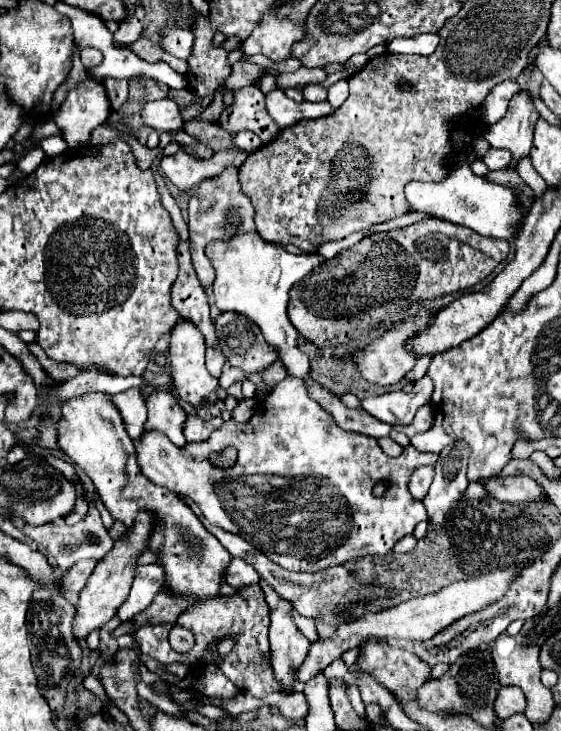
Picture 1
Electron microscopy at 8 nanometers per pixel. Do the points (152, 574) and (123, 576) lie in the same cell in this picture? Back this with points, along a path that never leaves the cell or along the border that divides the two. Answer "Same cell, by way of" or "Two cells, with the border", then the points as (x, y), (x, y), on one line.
Two cells, with the border (117, 615), (118, 609), (122, 606), (122, 603), (126, 601), (128, 595), (130, 594), (130, 589), (132, 588), (132, 583), (134, 582), (137, 567)

